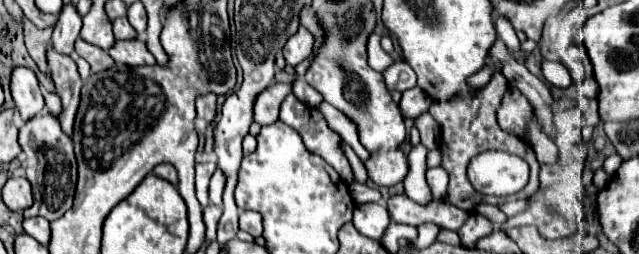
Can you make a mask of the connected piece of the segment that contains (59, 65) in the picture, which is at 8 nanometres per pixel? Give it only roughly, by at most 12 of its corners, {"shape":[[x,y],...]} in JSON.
{"shape":[[48,47],[50,75],[64,111],[60,125],[72,135],[82,79],[72,57]]}

